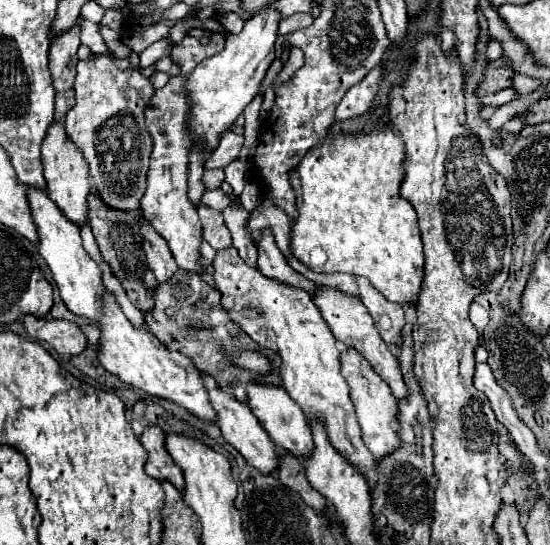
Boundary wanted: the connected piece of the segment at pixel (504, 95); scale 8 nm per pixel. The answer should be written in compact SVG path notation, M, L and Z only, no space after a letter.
M507 88L496 92L495 94L483 96L482 98L480 97L479 99L485 105L495 105L499 107L510 102L513 99L513 95L515 98L518 97L516 91L511 88Z

